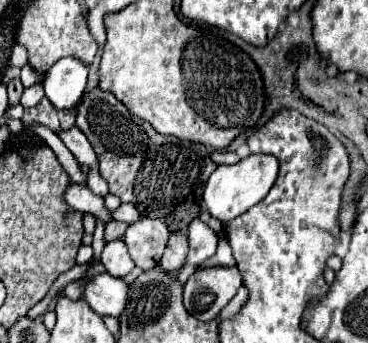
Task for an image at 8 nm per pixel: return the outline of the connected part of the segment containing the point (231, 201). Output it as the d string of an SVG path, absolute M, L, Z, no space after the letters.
M251 154L237 162L235 166L217 166L217 170L209 176L203 192L203 204L209 210L213 218L227 224L229 220L245 214L249 208L253 208L273 186L277 178L279 162L273 156L267 154Z

